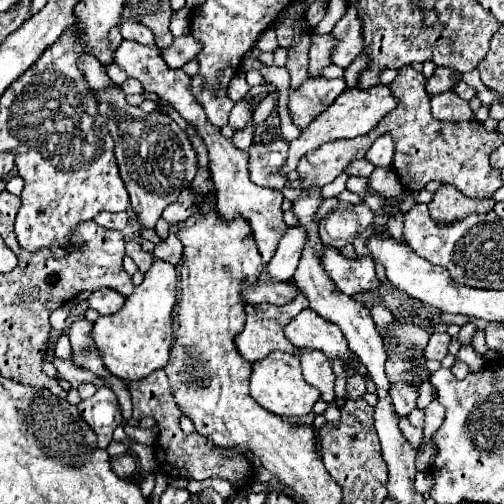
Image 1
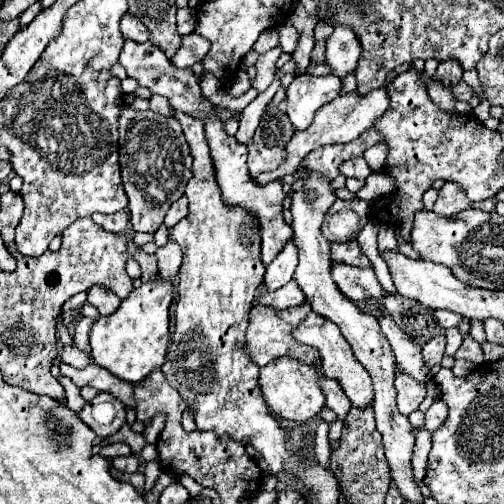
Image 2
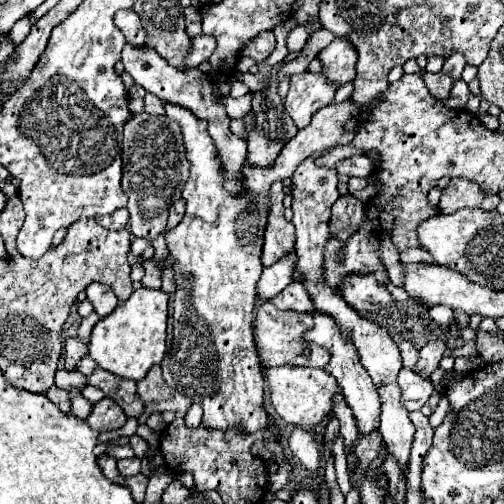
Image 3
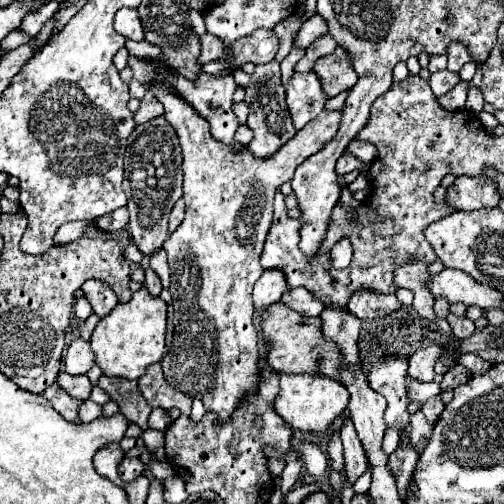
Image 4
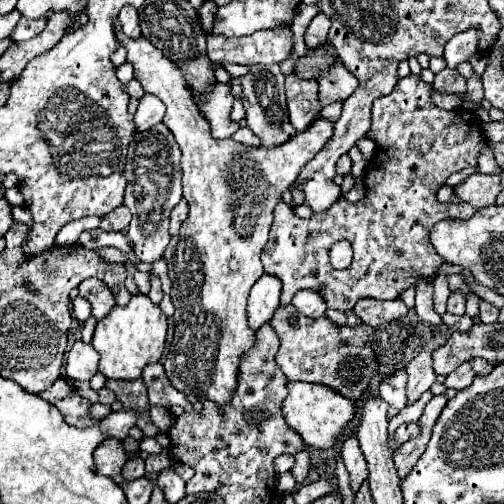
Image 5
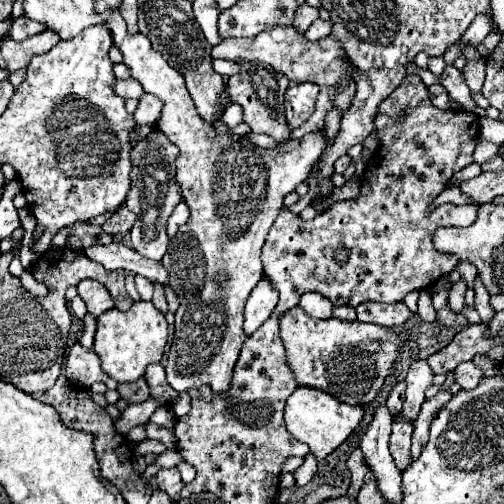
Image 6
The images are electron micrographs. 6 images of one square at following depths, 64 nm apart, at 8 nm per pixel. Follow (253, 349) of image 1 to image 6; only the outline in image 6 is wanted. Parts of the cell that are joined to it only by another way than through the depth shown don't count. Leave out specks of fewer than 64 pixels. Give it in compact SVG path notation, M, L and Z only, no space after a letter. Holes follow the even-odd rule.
M298 306L280 318L280 336L298 384L324 390L350 406L374 402L382 388L382 380L390 374L390 368L406 342L406 338L398 336L392 328L358 320L316 320Z

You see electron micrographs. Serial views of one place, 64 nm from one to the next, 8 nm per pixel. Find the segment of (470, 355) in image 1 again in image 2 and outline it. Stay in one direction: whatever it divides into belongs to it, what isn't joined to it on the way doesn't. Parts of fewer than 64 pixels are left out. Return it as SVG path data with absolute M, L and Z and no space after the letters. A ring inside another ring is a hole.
M464 338L464 342L460 344L460 348L456 350L454 358L464 358L464 360L470 360L472 364L482 364L484 358L482 358L482 348L480 344L474 340L474 338Z

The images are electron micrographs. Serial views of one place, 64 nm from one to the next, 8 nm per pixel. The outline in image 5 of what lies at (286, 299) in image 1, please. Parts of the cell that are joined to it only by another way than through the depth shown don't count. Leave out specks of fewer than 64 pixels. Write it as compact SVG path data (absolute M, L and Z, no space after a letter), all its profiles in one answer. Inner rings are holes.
M300 290L294 296L292 304L296 306L298 312L302 312L304 316L310 316L310 318L322 318L324 312L328 310L328 304L322 300L322 296L312 290Z

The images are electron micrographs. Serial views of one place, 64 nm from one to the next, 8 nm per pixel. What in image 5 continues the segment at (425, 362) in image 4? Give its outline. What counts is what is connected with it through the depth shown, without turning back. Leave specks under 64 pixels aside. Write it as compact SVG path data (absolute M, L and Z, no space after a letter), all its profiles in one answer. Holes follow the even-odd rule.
M424 350L406 366L408 372L408 404L414 404L434 382L436 374L432 368L432 352Z

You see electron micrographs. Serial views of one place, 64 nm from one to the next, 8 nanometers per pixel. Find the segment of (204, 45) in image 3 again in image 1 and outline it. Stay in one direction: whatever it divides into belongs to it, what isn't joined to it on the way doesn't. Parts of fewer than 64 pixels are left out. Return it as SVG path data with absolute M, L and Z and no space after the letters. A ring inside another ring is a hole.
M190 34L174 38L172 48L162 50L162 58L170 68L182 68L186 62L194 60L198 54L200 54L200 44Z

